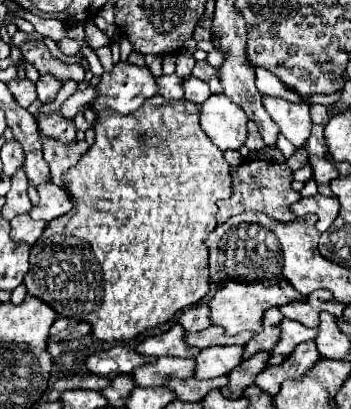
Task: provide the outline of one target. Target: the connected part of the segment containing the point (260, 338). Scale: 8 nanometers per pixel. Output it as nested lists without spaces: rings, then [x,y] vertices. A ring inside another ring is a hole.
[[[267,309],[263,315],[263,329],[253,335],[253,339],[243,347],[243,361],[255,355],[257,351],[271,351],[273,345],[279,341],[279,321],[283,315],[279,309]]]

